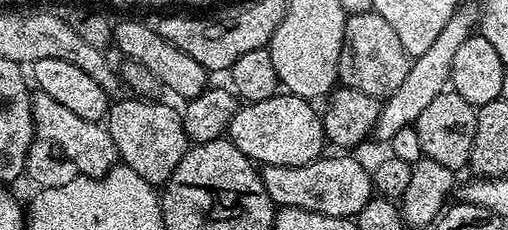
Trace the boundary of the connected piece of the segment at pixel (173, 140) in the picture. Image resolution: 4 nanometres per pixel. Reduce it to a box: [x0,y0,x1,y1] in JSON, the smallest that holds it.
[106,96,190,187]

